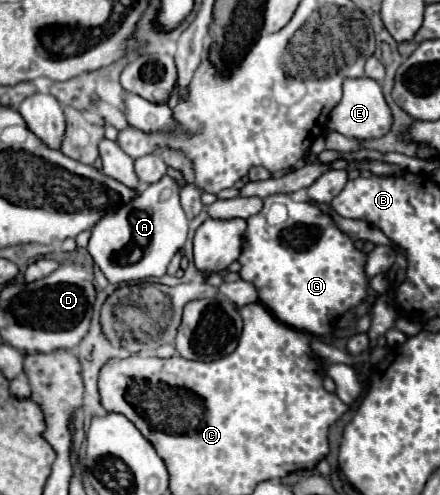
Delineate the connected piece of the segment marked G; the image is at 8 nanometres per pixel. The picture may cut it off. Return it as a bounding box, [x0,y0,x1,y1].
[238,194,370,336]

